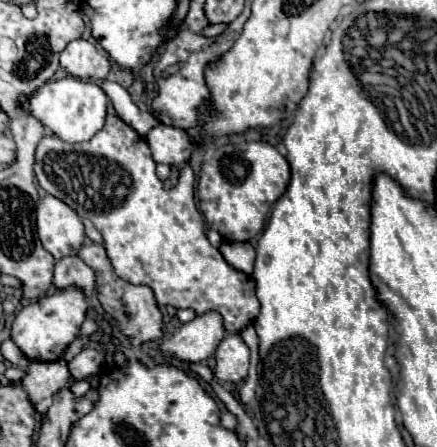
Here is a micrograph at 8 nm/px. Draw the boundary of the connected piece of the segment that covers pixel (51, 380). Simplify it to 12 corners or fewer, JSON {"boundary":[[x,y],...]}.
{"boundary":[[31,362],[19,386],[43,418],[73,380],[67,362]]}

